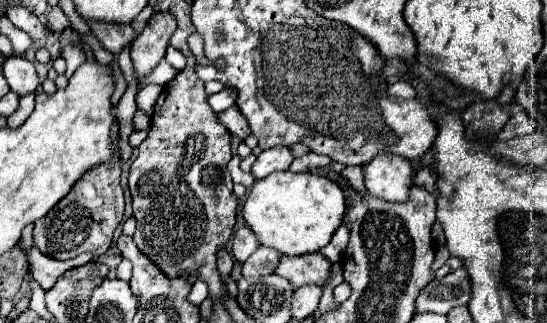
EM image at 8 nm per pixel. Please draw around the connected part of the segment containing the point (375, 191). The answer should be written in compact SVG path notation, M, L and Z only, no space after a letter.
M383 154L365 164L363 170L365 186L371 196L395 204L403 204L409 198L413 184L413 166L407 158Z

